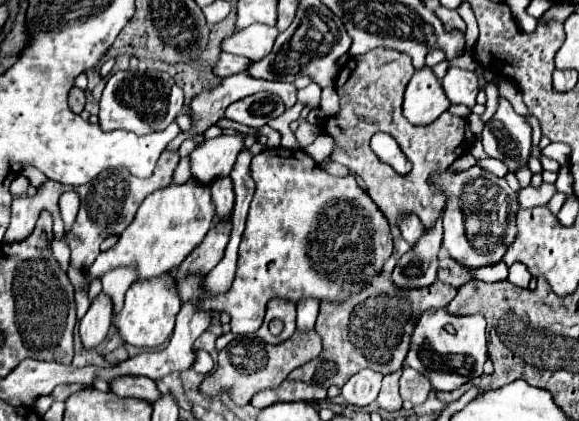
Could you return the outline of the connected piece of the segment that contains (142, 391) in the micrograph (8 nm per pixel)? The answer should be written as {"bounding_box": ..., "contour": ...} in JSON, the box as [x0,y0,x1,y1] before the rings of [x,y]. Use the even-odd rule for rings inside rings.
{"bounding_box":[109,375,161,403],"contour":[[[133,375],[111,379],[109,391],[115,393],[117,397],[135,397],[135,399],[143,399],[149,403],[153,403],[161,395],[155,387],[155,381],[145,379],[145,377],[133,377]]]}

